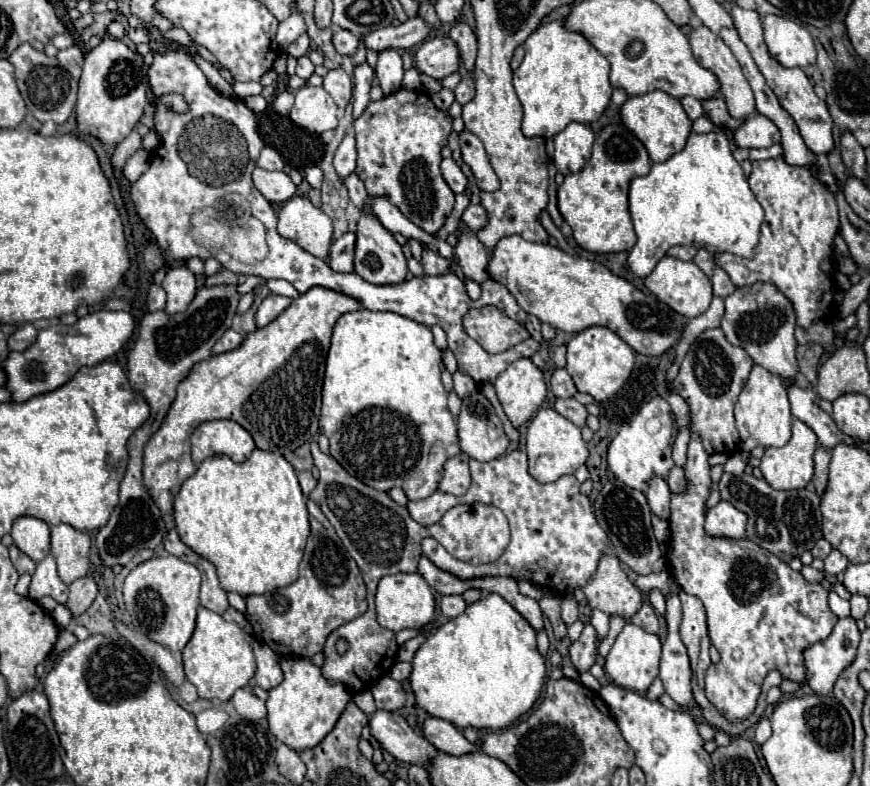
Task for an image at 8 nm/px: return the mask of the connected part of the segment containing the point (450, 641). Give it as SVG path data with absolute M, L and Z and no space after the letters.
M489 593L485 597L481 597L477 603L471 603L467 605L465 613L447 621L443 627L439 627L421 647L419 651L415 653L415 659L413 659L413 671L411 671L411 687L413 687L413 693L415 693L415 699L417 699L417 705L421 709L425 709L431 717L439 717L439 719L445 719L449 723L453 723L455 727L459 729L465 729L465 727L477 727L477 729L503 729L503 727L509 727L513 721L517 721L523 713L527 713L535 701L539 699L541 695L541 687L543 687L543 681L545 681L545 657L539 653L537 649L537 641L535 641L535 629L523 619L521 613L517 613L501 595L497 593Z

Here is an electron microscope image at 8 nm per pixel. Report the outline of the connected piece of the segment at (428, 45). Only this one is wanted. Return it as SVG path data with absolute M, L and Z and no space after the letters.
M437 35L437 37L429 37L417 49L415 63L421 73L441 81L459 69L461 53L451 37Z

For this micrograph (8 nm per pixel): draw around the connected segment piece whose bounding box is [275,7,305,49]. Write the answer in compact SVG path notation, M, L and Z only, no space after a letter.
M293 7L293 15L285 21L279 23L279 29L277 29L277 35L275 35L275 41L287 49L299 35L305 33L305 23L303 23L303 17L301 13L297 11L297 7Z

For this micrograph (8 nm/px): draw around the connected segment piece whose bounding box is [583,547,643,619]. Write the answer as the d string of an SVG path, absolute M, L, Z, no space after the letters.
M607 547L599 559L595 575L583 587L591 609L601 609L607 615L619 613L629 619L641 607L641 593L629 581L617 555Z

